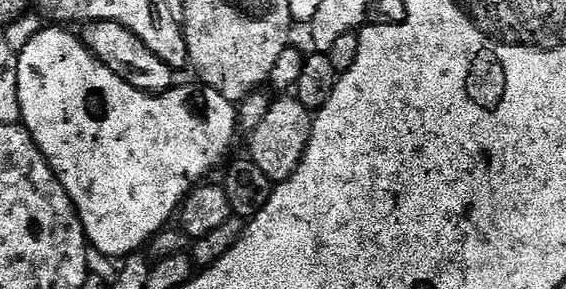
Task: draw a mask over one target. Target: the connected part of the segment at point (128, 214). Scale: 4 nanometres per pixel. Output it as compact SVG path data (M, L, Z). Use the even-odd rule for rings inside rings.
M63 26L44 27L43 31L37 34L37 38L33 38L33 42L29 42L29 46L25 46L17 53L19 58L17 62L17 94L21 102L21 123L41 150L43 157L47 159L48 166L61 182L63 189L69 194L69 198L75 204L75 209L79 211L79 217L83 223L83 233L87 236L88 245L96 248L103 255L112 258L126 258L138 253L142 249L139 248L142 244L144 247L156 234L168 227L188 192L204 178L210 177L207 175L219 163L222 165L228 159L227 151L230 150L235 136L237 137L237 108L232 101L221 98L221 94L217 94L217 90L207 87L202 82L183 85L180 83L178 86L171 87L168 92L158 94L137 90L133 86L129 86L129 82L125 82L120 76L113 74L113 70L109 70L109 66L101 63L83 45L82 39L76 33L74 36L71 32L74 31Z

